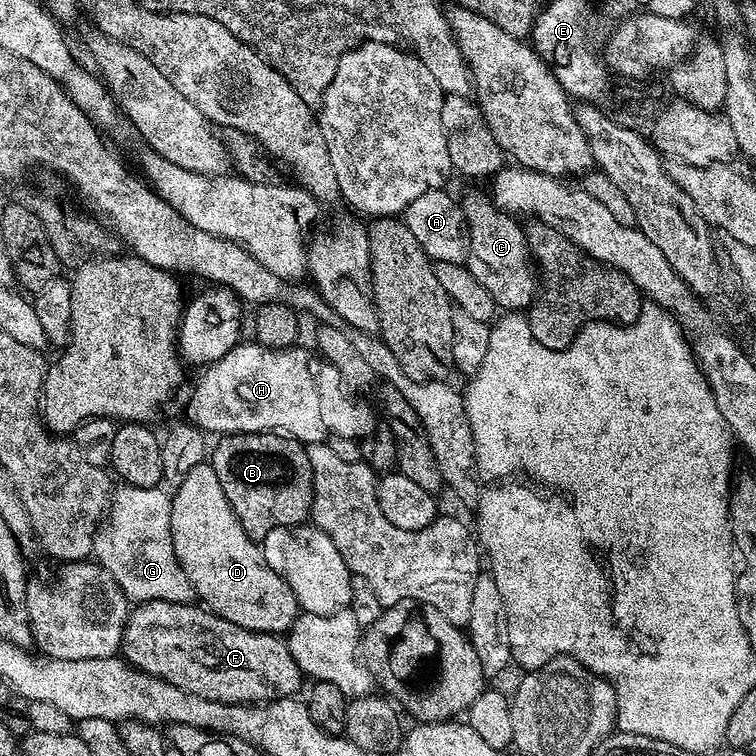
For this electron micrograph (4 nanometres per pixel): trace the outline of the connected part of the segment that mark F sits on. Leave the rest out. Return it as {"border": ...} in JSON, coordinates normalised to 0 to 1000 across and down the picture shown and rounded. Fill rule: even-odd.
{"border":[[[193,794],[181,798],[171,808],[159,862],[176,884],[225,902],[251,918],[262,918],[274,926],[290,926],[292,931],[333,931],[386,923],[396,917],[392,914],[399,901],[397,878],[369,840],[332,836],[320,828],[310,828],[310,823],[299,823],[299,817],[284,815],[259,796],[237,799]]]}

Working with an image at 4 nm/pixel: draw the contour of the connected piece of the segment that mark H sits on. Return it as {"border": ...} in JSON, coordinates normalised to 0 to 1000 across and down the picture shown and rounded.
{"border":[[[319,452],[304,463],[304,468],[299,468],[294,474],[288,474],[282,481],[274,483],[269,488],[270,492],[259,503],[259,509],[254,513],[254,525],[249,529],[249,550],[247,554],[258,561],[272,574],[306,574],[308,571],[369,571],[373,577],[390,579],[398,587],[406,590],[410,587],[427,587],[431,582],[431,573],[426,569],[425,544],[431,538],[430,530],[423,530],[423,513],[418,509],[418,497],[413,493],[413,476],[407,472],[407,466],[398,458],[388,458],[384,460],[354,460],[351,455],[343,452]]]}

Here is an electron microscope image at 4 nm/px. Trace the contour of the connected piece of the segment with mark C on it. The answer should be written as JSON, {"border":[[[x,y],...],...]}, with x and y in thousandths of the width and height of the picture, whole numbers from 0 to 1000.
{"border":[[[624,254],[611,265],[614,294],[623,343],[631,344],[646,360],[630,360],[632,373],[648,384],[657,409],[693,410],[712,390],[712,370],[706,364],[704,333],[698,329],[698,312],[684,287],[667,280],[644,258]]]}

